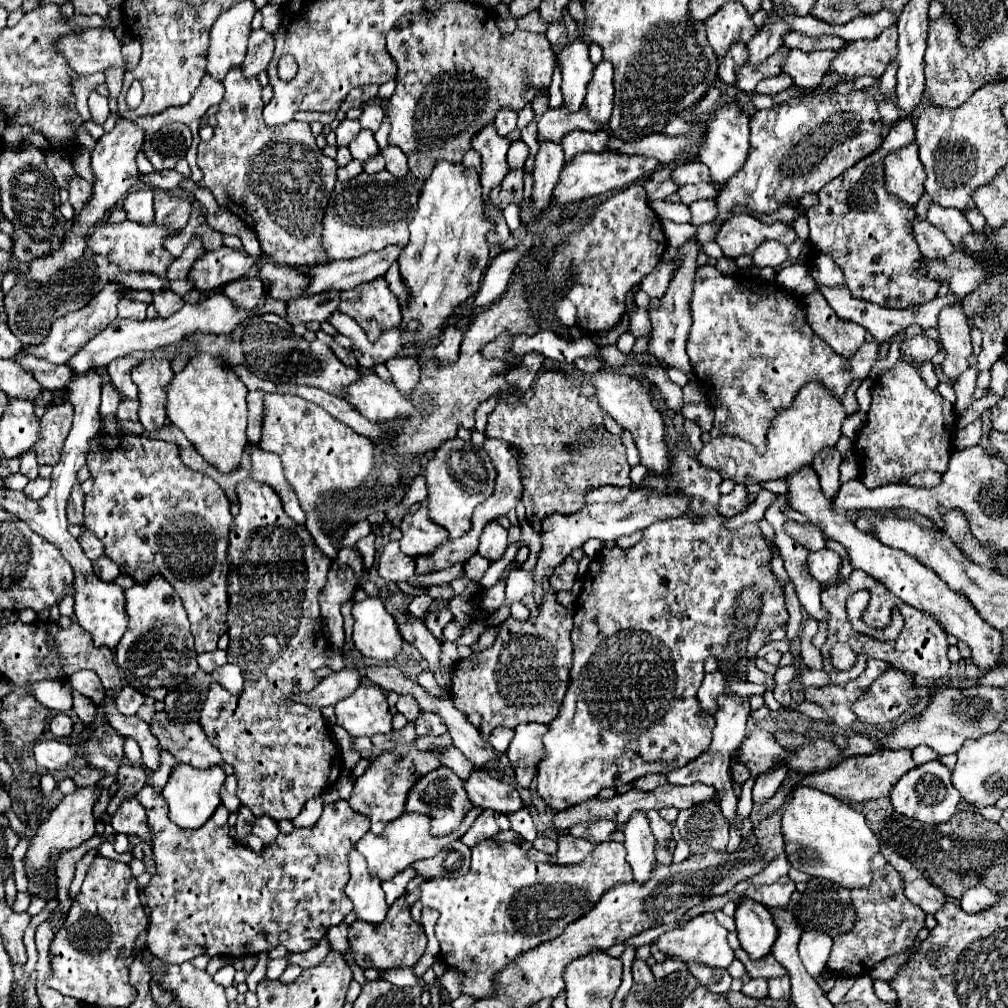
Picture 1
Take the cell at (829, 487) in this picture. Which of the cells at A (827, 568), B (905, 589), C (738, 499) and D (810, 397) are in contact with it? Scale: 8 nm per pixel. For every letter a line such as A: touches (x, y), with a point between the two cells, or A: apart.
A: apart
B: touches (819, 482)
C: apart
D: touches (821, 451)

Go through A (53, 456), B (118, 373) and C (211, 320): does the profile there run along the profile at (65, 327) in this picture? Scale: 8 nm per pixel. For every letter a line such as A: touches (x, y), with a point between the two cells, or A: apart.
A: apart
B: apart
C: touches (90, 339)

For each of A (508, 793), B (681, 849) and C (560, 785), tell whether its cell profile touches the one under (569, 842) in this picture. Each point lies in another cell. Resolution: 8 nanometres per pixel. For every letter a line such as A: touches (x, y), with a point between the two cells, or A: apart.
A: apart
B: apart
C: apart

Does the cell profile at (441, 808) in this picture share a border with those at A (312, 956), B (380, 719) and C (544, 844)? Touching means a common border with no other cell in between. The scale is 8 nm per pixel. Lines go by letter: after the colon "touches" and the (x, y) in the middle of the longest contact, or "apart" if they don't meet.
A: apart
B: apart
C: apart

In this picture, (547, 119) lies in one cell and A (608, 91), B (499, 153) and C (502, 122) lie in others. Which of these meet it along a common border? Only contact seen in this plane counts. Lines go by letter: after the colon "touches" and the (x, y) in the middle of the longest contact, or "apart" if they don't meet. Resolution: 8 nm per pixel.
A: touches (592, 118)
B: apart
C: apart

